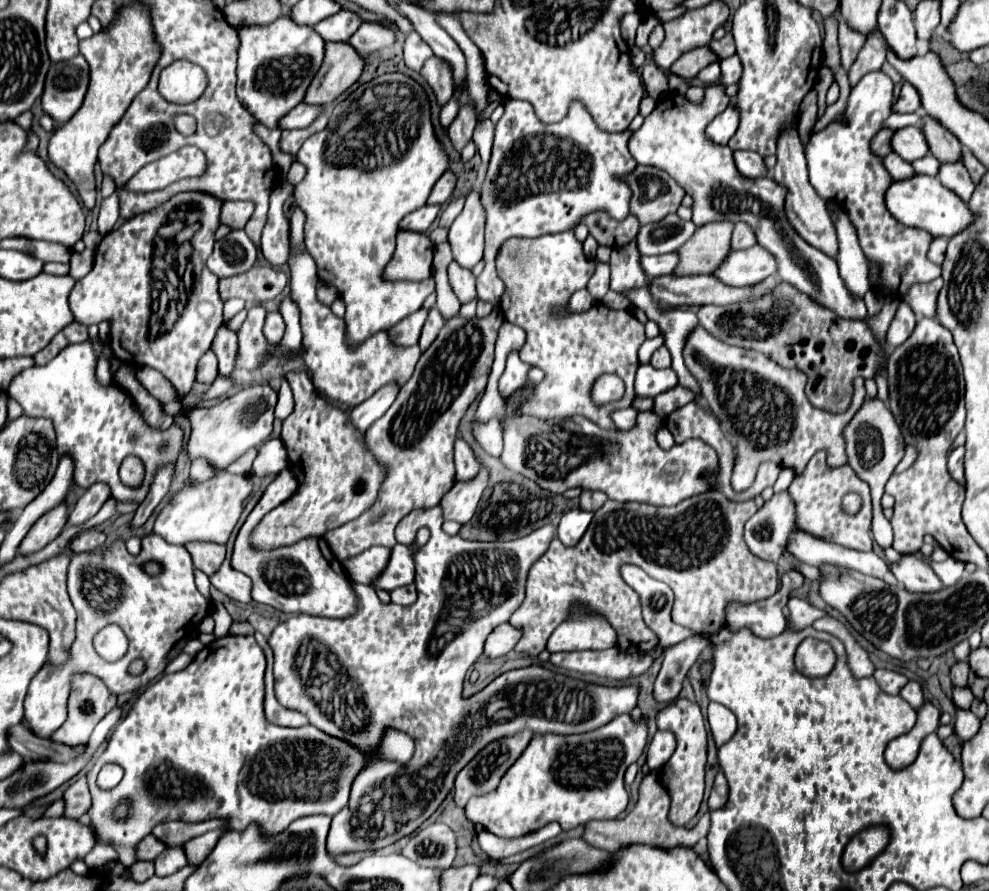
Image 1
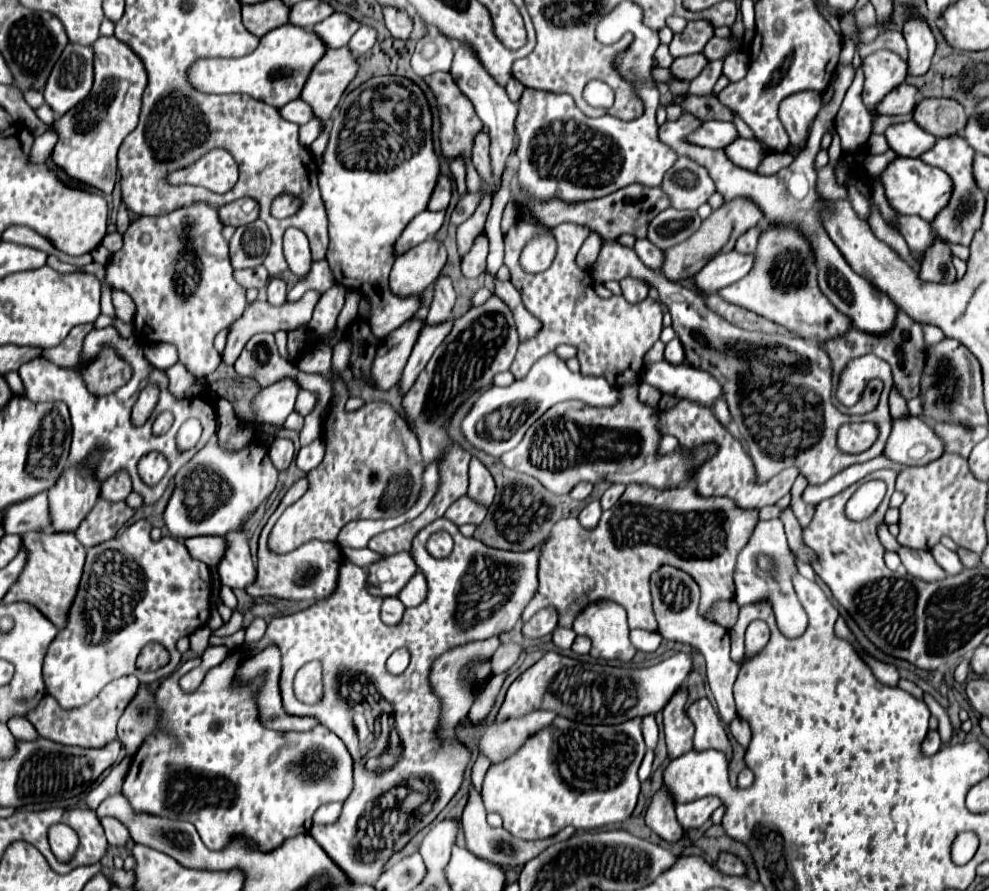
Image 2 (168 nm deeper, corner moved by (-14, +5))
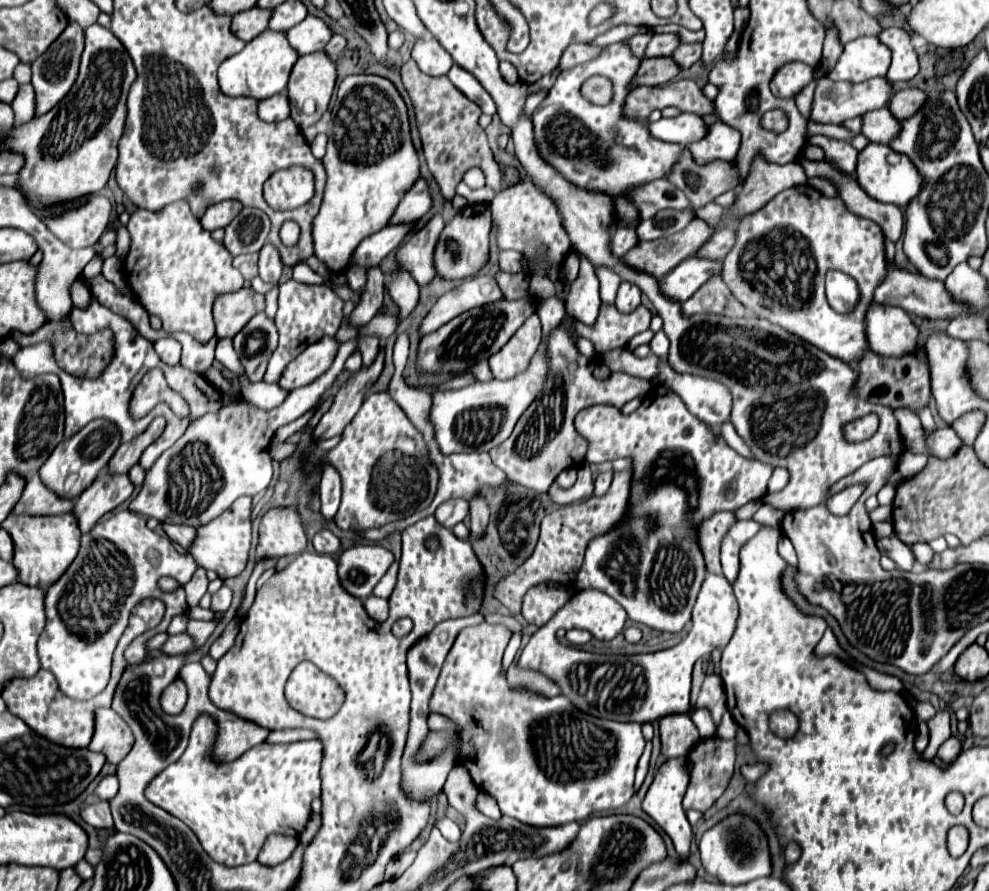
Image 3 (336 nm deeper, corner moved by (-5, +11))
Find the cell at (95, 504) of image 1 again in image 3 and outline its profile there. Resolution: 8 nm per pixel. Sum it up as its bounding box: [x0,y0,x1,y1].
[109,417,165,473]

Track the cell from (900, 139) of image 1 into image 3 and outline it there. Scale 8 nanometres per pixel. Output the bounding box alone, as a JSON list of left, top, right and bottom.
[861,107,901,145]

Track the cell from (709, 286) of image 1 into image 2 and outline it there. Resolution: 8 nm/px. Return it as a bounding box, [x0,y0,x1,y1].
[718,229,850,343]

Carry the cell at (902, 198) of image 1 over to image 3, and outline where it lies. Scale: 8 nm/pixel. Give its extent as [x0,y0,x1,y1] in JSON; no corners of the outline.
[855,143,923,207]

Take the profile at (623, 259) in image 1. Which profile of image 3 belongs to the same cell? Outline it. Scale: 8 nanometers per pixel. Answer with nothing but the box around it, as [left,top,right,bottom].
[615,283,641,313]

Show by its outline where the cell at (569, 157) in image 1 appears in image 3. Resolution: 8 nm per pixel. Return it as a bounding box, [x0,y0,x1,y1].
[533,43,683,197]

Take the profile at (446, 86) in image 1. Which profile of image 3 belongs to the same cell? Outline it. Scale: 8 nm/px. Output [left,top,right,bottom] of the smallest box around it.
[401,59,501,199]

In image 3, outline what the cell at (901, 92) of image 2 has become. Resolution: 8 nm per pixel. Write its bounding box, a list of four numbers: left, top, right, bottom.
[809,77,891,125]

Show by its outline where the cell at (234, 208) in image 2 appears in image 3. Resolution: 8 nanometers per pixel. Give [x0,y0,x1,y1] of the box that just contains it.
[201,201,243,231]

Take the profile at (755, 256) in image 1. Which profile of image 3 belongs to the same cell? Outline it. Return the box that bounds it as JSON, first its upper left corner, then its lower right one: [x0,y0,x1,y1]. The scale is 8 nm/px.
[659,257,721,303]

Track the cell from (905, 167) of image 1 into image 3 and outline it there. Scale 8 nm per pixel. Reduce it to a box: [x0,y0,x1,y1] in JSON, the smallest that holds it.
[809,135,859,173]

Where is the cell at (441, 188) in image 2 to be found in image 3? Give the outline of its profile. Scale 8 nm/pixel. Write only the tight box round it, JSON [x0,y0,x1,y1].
[389,179,431,225]

